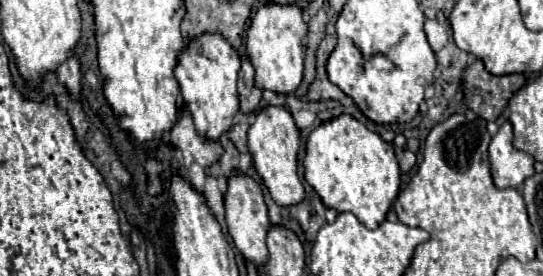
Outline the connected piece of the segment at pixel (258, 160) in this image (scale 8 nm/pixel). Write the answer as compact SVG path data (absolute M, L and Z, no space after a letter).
M266 107L256 113L248 129L248 149L254 161L258 175L262 177L272 199L280 207L292 207L304 201L304 185L298 179L298 149L300 149L300 131L294 125L292 115L282 107Z

